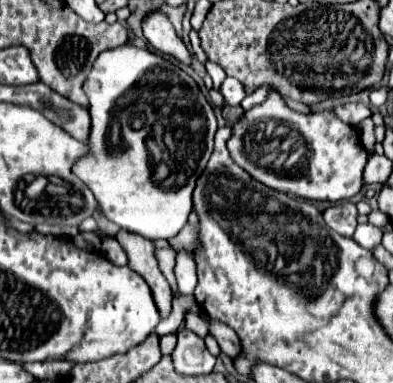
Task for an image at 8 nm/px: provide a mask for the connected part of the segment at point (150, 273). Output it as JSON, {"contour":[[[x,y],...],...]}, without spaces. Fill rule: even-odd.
{"contour":[[[127,230],[117,232],[117,242],[123,246],[127,258],[129,258],[129,268],[139,272],[149,288],[153,288],[153,298],[155,304],[159,306],[161,318],[167,318],[171,312],[171,288],[165,276],[159,270],[159,262],[155,258],[155,244],[147,238],[139,238],[139,234],[131,234]]]}

